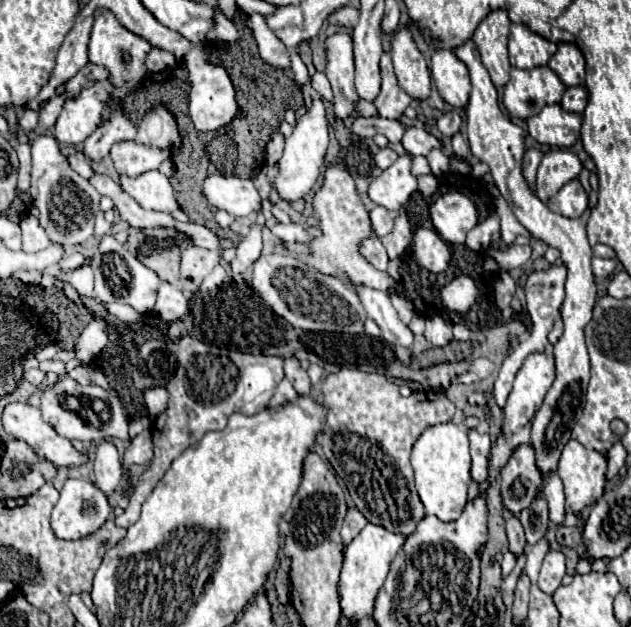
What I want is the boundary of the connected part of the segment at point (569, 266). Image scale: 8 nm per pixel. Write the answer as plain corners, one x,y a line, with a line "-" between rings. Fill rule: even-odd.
468,40
462,46
456,46
454,54
468,66
470,80
472,80
472,92
470,92
470,100
468,100
468,106
466,106
468,142
470,142
472,154
476,158
480,158
480,162
486,162
490,166
496,188
500,190
500,194
508,202
510,210
520,220
520,224
534,238
538,238
538,240
546,242
548,246
556,248
560,252
562,264
568,270
566,300
564,300
562,310
560,310
562,320
564,320
564,334
554,344
554,350
552,350
552,354
556,358
556,380
550,386
550,390
544,398
544,404
540,406
540,410
534,416
532,440
530,440
534,450
536,450
538,468
540,468
542,476
546,476
548,470
556,468
560,452
570,440
570,432
572,432
572,428
574,428
574,424
580,418
580,412
584,408
586,388
588,388
588,380
590,380
590,358
588,358
588,350
586,350
586,342
584,342
584,328
590,322
592,310
594,310
594,304
596,304
596,284
594,284
594,276
592,276
592,270
590,270
592,246
588,244
588,238
586,238
586,222
588,222
591,210
586,210
578,218
564,218
560,214
550,212
538,200
538,196
534,196
530,192
530,188
526,186
524,176
522,176
522,156
524,156
524,150
526,150
524,148
524,130
520,126
512,124
502,114
500,104
498,104
498,90
492,84
492,80
488,76
488,70
480,62
480,52
478,52
476,44
472,44
472,40

